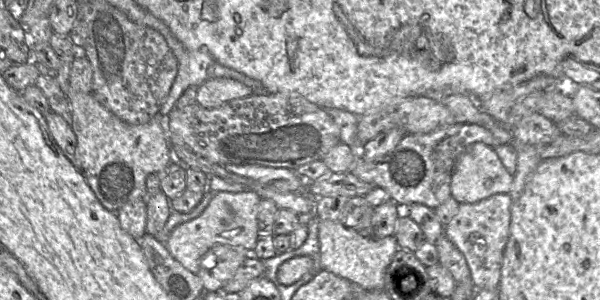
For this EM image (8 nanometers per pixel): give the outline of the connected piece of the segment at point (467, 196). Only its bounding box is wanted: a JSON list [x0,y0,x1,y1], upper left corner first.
[450,142,513,203]

